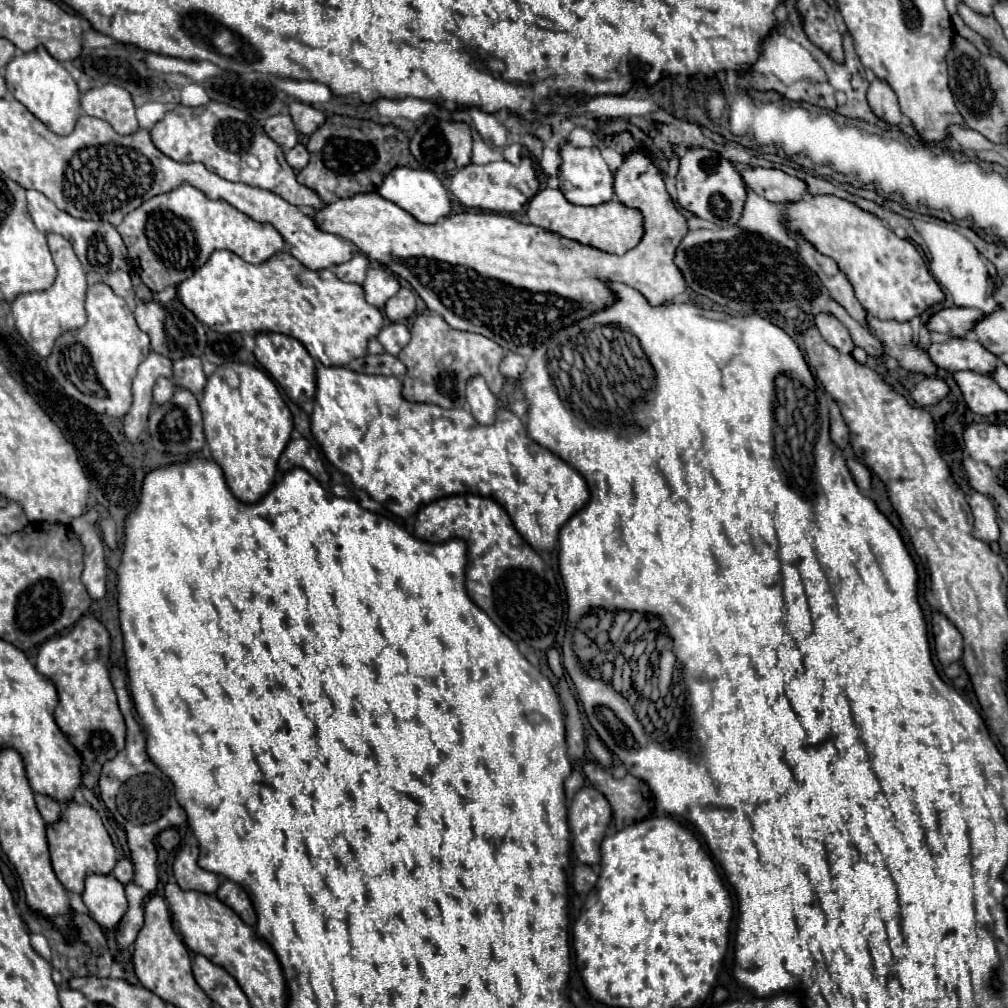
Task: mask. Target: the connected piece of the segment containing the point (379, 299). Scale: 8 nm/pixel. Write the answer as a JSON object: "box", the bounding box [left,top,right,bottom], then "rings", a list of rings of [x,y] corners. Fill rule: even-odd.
{"box":[362,267,400,309],"rings":[[[372,267],[366,275],[366,281],[362,285],[366,301],[378,309],[382,309],[386,305],[386,301],[398,293],[400,283],[396,281],[396,277],[392,273],[388,273],[382,267]]]}

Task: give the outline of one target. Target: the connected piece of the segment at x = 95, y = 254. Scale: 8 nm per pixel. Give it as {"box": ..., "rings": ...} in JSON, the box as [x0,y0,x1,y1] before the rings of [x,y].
{"box":[28,191,130,277],"rings":[[[28,191],[28,211],[32,221],[36,223],[36,227],[42,233],[58,233],[62,237],[66,237],[74,251],[76,257],[80,259],[80,263],[84,265],[86,271],[92,273],[100,273],[102,277],[108,273],[114,273],[118,269],[128,271],[130,269],[130,259],[128,259],[128,251],[124,247],[124,241],[120,237],[120,233],[116,231],[116,227],[112,227],[110,223],[104,221],[88,221],[88,219],[76,219],[72,215],[68,215],[66,211],[60,211],[46,195],[42,195],[40,191]]]}

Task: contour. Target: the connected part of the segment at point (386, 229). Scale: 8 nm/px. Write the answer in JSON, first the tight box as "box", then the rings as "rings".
{"box":[316,151,688,357],"rings":[[[636,151],[624,159],[622,167],[614,175],[614,193],[622,205],[640,211],[644,221],[650,221],[644,223],[644,235],[640,243],[622,257],[602,253],[588,245],[580,245],[556,233],[548,233],[540,227],[526,225],[498,213],[458,213],[448,215],[434,225],[424,225],[378,193],[360,193],[348,199],[326,203],[316,211],[316,225],[326,233],[340,235],[342,239],[354,243],[368,259],[378,261],[394,275],[406,279],[422,297],[426,307],[444,317],[450,327],[456,327],[458,331],[480,333],[496,341],[500,347],[504,347],[504,351],[530,357],[532,351],[540,347],[540,343],[548,341],[556,331],[616,303],[616,295],[608,287],[612,281],[636,287],[646,297],[646,301],[652,303],[652,307],[672,301],[684,293],[686,283],[674,265],[674,251],[680,239],[688,233],[688,227],[686,217],[674,207],[674,201],[666,191],[664,173],[642,151]]]}

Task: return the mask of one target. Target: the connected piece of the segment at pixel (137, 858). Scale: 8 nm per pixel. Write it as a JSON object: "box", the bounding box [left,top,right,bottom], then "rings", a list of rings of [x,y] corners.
{"box":[100,665,186,953],"rings":[[[110,665],[110,679],[114,685],[114,691],[118,695],[118,707],[126,719],[126,747],[124,751],[120,751],[112,761],[108,761],[102,767],[100,773],[100,797],[106,803],[106,807],[112,811],[114,819],[124,827],[126,835],[128,835],[128,847],[130,847],[130,859],[134,863],[134,879],[132,883],[126,883],[126,899],[128,899],[128,911],[118,927],[116,933],[116,941],[120,947],[120,953],[126,951],[142,923],[144,923],[144,913],[142,913],[142,905],[146,901],[146,897],[150,897],[150,893],[156,889],[158,883],[158,875],[156,875],[156,847],[154,847],[154,837],[158,835],[158,831],[168,829],[168,827],[178,827],[186,821],[186,813],[184,809],[178,805],[176,797],[174,797],[174,785],[172,781],[152,763],[152,759],[146,753],[146,737],[142,727],[136,723],[134,713],[132,713],[132,699],[128,695],[126,689],[126,675],[118,665]]]}

